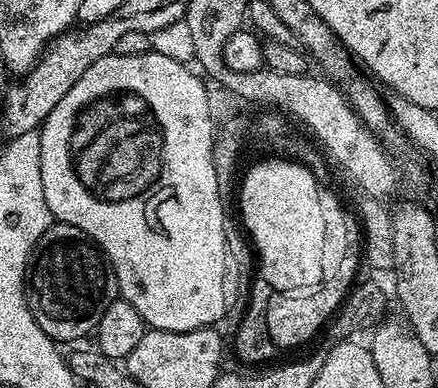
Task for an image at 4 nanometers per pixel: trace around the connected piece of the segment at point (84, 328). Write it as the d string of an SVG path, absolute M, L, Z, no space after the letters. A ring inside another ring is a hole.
M54 222L39 238L35 250L29 255L29 265L25 271L25 293L31 306L31 314L35 314L35 322L52 340L81 340L96 329L99 318L103 318L103 310L113 300L118 299L117 275L108 267L106 261L98 255L99 249L83 230L70 224Z

